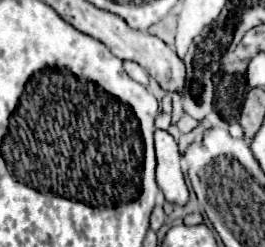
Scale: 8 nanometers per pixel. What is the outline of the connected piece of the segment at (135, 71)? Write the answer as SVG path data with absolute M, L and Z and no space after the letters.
M123 61L123 67L125 67L125 71L127 71L127 75L129 75L131 79L139 81L141 85L147 85L149 75L147 75L147 71L145 71L139 63L135 63L135 61Z

